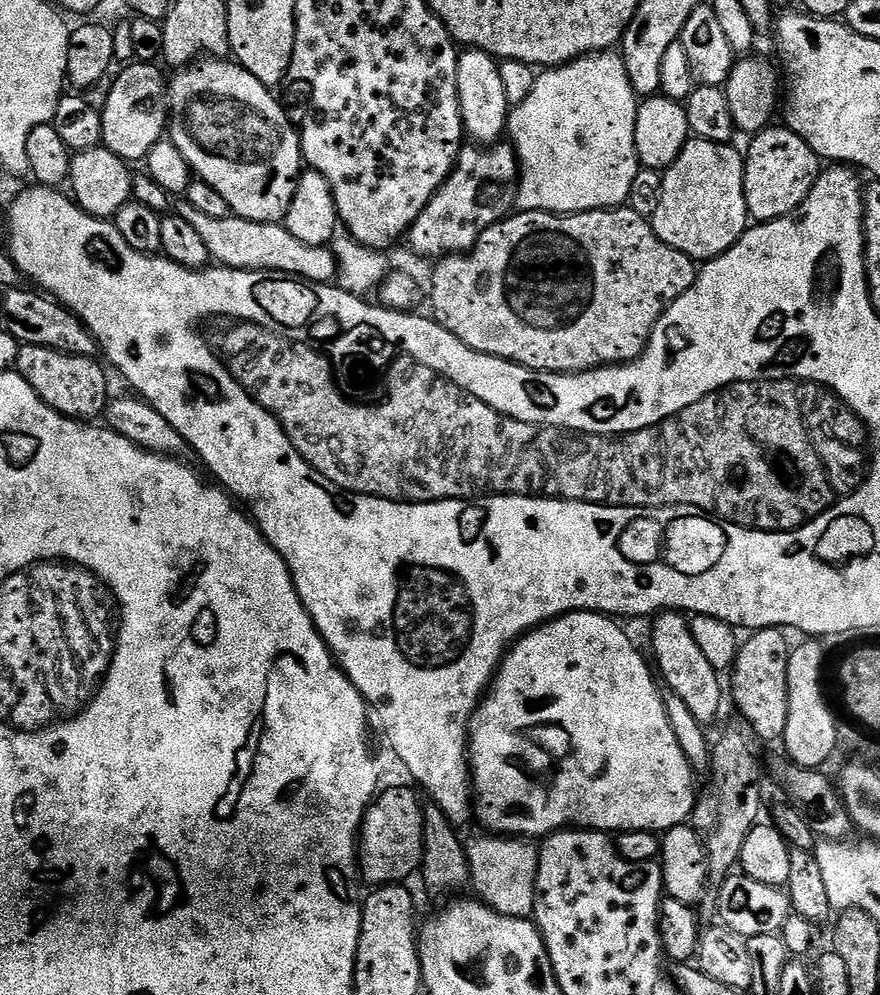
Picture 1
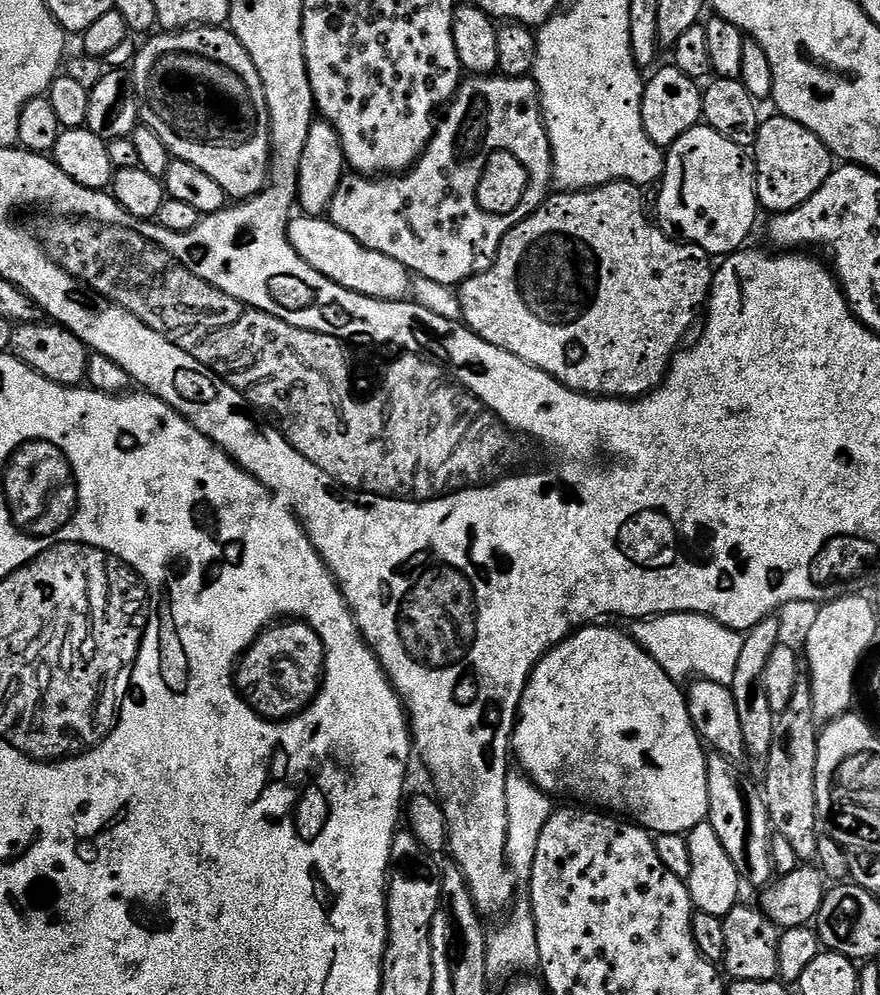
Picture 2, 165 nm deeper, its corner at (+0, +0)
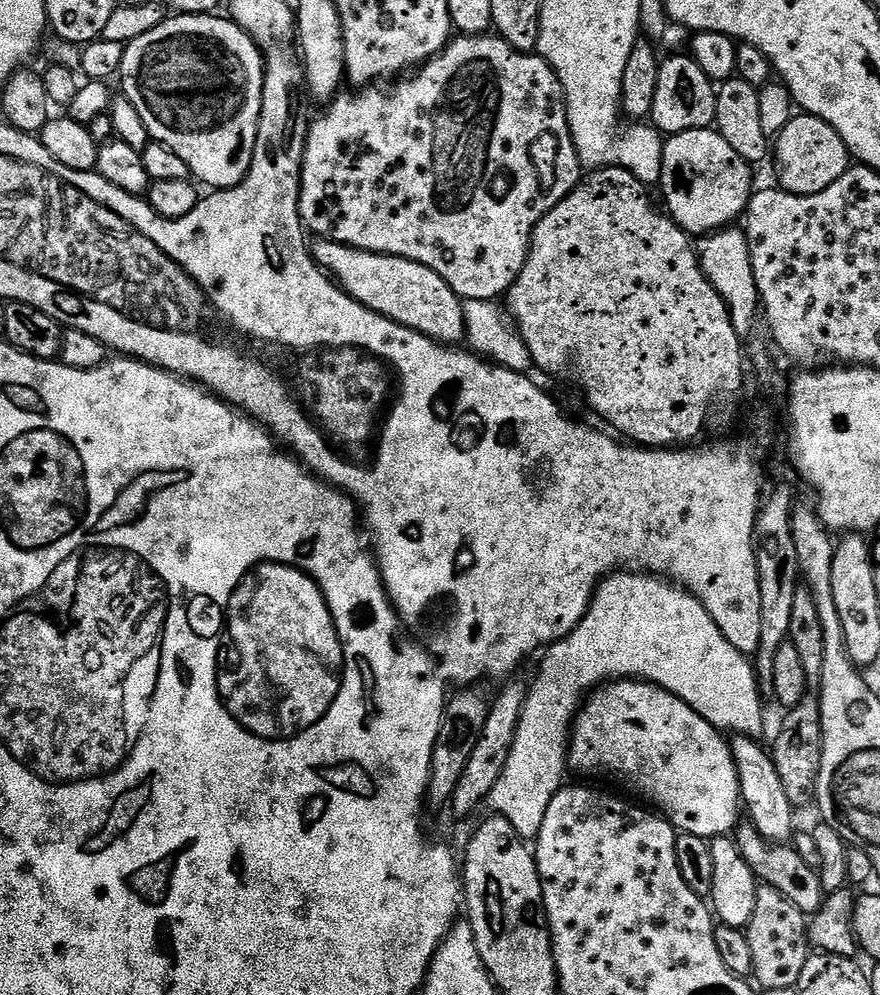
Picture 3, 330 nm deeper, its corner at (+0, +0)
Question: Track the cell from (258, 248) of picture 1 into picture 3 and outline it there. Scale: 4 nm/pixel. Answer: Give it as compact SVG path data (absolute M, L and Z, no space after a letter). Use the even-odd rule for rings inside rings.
M320 238L315 243L311 245L310 251L316 263L325 273L335 277L339 287L348 295L360 304L365 304L372 312L389 316L394 322L442 344L456 346L461 343L459 340L465 339L463 303L456 292L450 290L448 283L434 274L434 270L406 258L351 248L337 240Z

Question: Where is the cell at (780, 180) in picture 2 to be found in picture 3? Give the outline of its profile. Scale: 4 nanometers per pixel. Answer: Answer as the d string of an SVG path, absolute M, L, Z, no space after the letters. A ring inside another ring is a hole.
M796 114L774 140L774 165L779 187L790 194L809 196L838 182L838 178L848 172L850 157L846 142L842 142L834 126L817 116Z

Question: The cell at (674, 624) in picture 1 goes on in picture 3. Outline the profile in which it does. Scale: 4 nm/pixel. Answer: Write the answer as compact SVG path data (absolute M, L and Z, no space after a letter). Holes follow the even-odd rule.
M736 736L731 741L732 757L740 779L740 797L746 809L747 819L762 834L762 838L773 844L784 844L791 841L797 831L797 809L786 798L786 790L782 787L782 778L778 775L778 766L774 766L769 749L760 745L759 739L751 736Z

